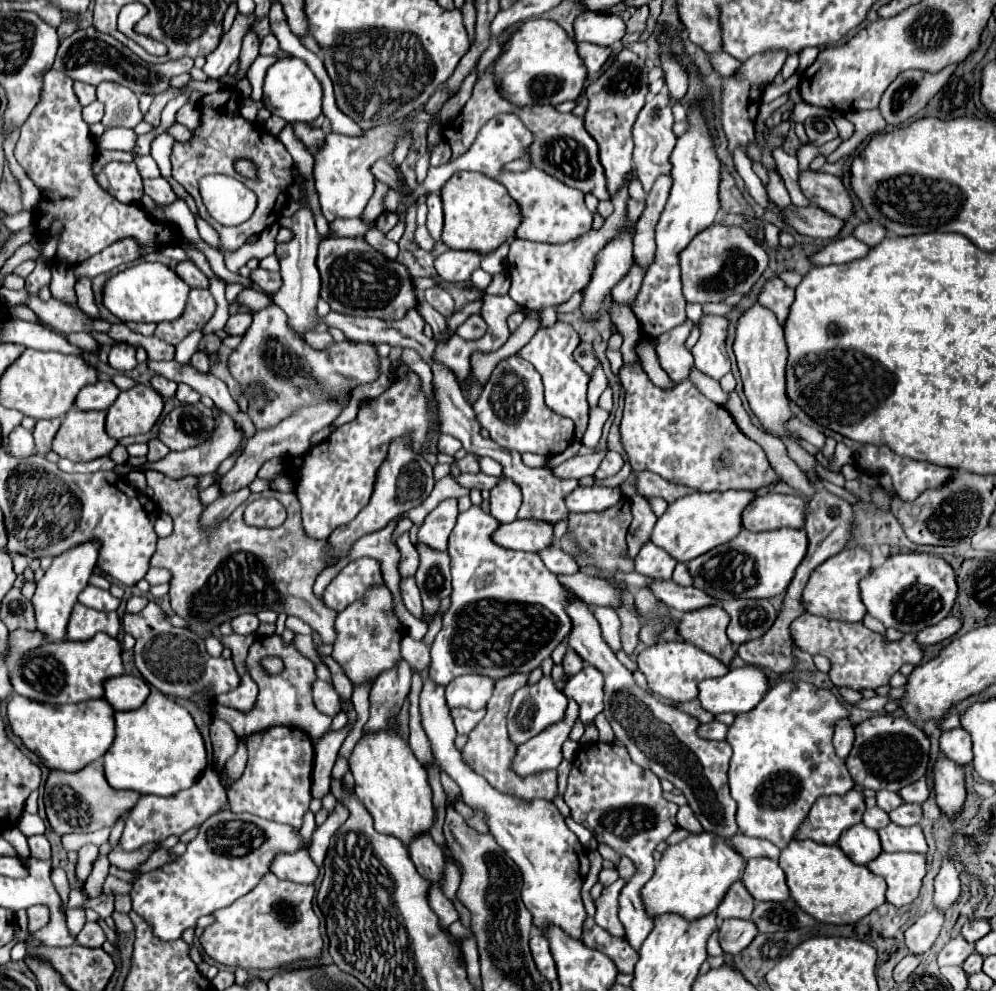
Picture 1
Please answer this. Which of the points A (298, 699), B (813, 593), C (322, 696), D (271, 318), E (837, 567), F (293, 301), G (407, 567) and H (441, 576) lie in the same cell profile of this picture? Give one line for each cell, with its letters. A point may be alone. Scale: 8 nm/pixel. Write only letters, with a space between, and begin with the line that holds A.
A
B E
C
D
F
G
H

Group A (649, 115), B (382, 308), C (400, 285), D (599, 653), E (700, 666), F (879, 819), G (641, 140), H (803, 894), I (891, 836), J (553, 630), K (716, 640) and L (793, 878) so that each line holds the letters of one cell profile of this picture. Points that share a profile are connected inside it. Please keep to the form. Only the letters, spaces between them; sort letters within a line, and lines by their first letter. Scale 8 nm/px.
A G
B C
D
E
F
H L
I
J
K

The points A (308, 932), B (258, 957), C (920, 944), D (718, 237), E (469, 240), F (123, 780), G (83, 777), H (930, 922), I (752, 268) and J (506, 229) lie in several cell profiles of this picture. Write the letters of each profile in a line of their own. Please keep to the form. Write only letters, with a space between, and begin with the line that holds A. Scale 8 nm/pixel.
A B
C H
D I
E J
F
G

